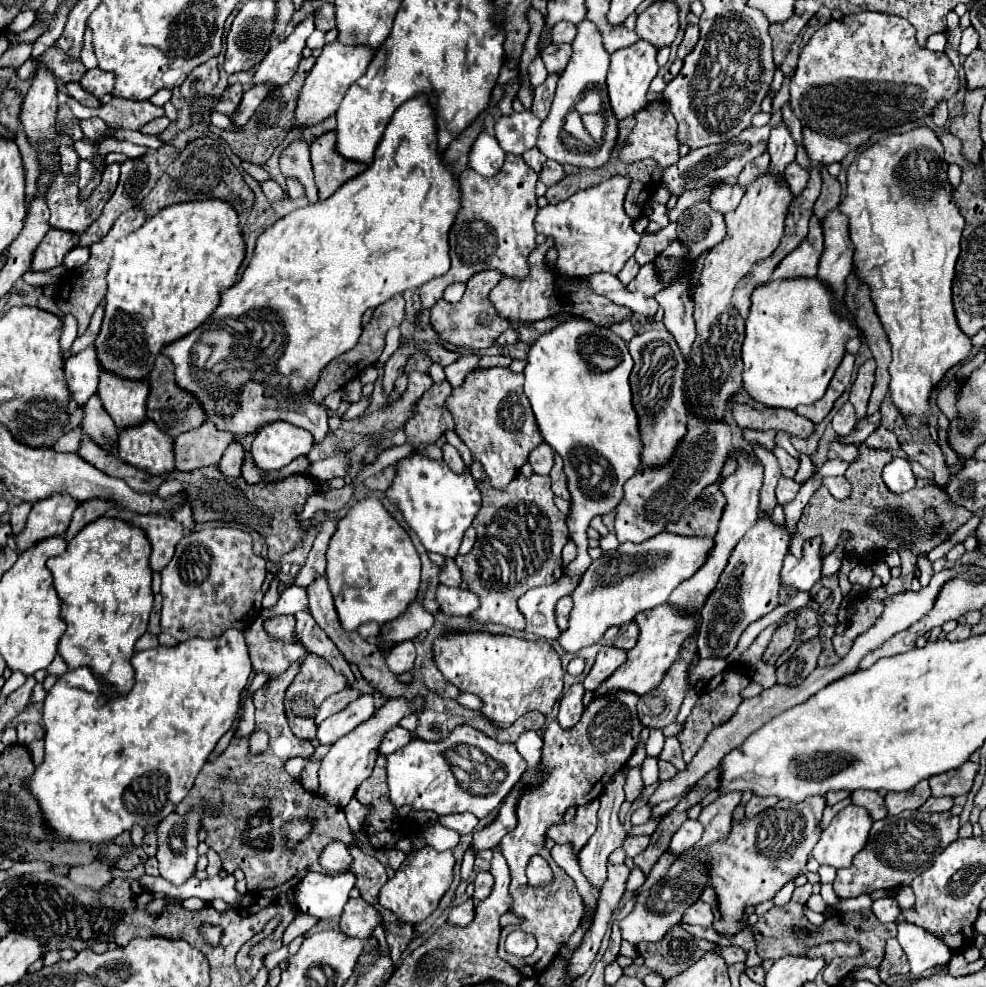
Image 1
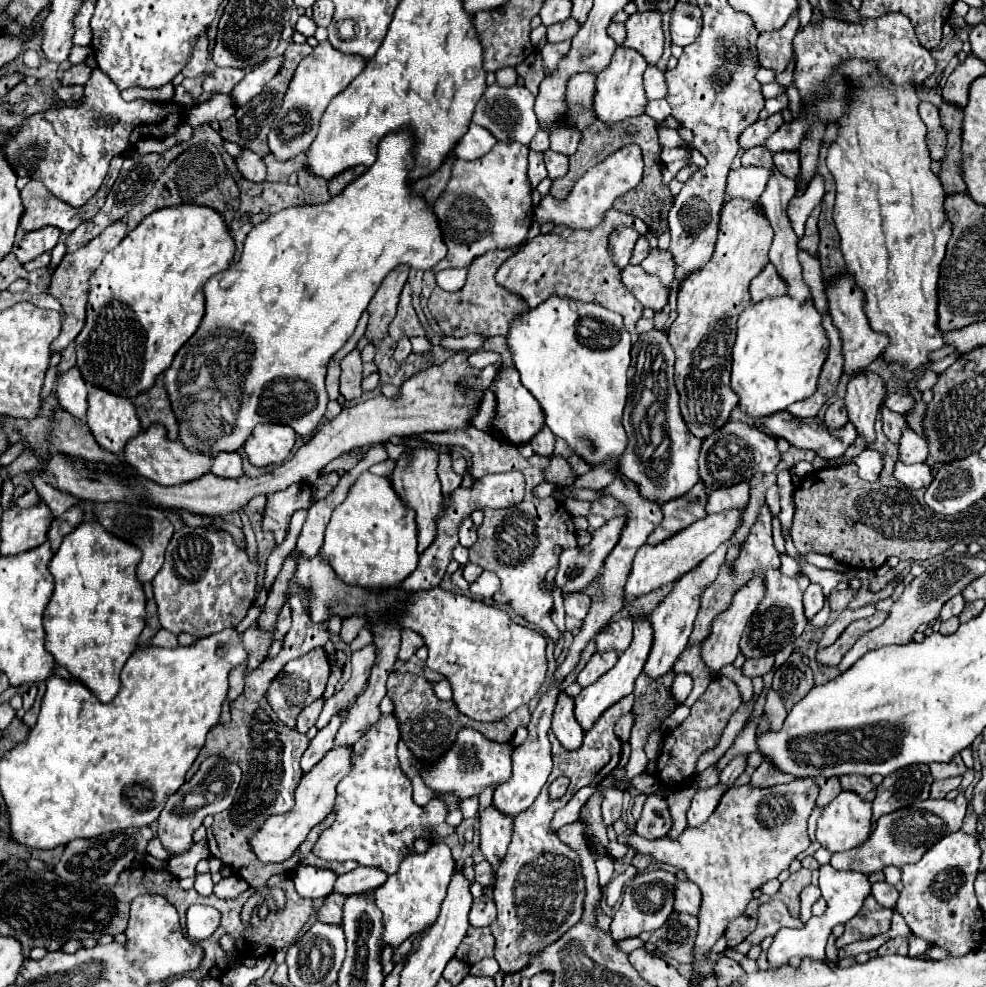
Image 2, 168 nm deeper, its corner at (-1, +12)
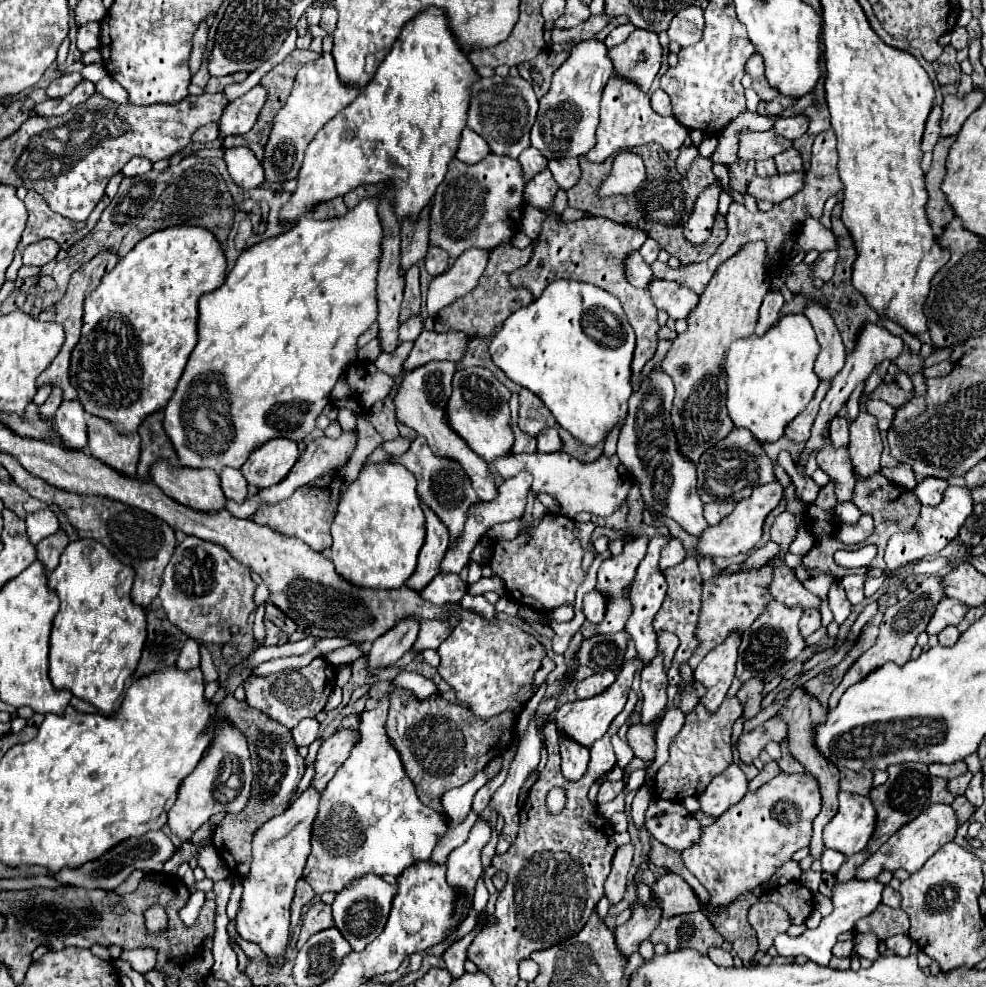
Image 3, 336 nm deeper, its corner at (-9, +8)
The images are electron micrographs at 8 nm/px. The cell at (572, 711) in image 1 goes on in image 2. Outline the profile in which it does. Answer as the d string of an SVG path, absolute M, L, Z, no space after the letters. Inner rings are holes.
M564 690L558 694L558 702L552 718L552 730L558 736L560 744L568 750L574 750L582 744L584 730L574 716L574 698L568 696Z

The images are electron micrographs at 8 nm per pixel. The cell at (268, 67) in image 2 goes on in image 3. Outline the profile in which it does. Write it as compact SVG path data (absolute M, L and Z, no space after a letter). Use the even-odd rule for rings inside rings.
M254 86L250 92L230 102L218 122L220 138L246 134L254 126L264 102L266 102L266 90L262 86Z

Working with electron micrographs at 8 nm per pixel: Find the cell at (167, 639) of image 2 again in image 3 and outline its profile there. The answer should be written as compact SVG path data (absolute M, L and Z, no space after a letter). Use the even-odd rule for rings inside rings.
M186 640L180 656L178 656L178 664L180 670L190 670L190 668L198 668L200 666L200 646L194 640Z

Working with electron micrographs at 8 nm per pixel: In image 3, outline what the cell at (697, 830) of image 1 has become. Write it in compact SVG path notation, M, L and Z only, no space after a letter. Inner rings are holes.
M740 717L733 726L731 736L732 766L726 772L722 772L720 776L716 776L708 784L708 788L702 792L702 796L698 796L698 800L702 804L702 812L708 816L714 816L714 818L722 816L728 808L738 804L748 792L748 780L746 780L744 772L738 768L740 758L735 745L742 734L744 722L746 719Z

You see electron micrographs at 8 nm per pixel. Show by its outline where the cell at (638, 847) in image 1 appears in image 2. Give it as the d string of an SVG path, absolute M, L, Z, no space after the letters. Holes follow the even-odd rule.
M652 794L644 804L642 818L638 820L634 832L646 840L656 840L656 838L664 838L670 826L672 826L672 818L668 812L666 798Z

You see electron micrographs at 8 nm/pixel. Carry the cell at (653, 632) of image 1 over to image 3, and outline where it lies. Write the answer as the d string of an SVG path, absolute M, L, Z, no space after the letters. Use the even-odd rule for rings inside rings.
M636 658L636 660L630 660L624 664L620 676L616 678L616 682L606 690L602 692L598 698L588 698L588 700L576 700L576 702L570 702L570 704L564 704L556 710L554 714L554 724L558 728L560 734L564 734L566 738L590 748L598 738L602 738L610 726L610 722L622 712L624 704L626 704L626 692L630 690L632 686L632 680L634 680L634 672L640 672L642 670L642 662Z

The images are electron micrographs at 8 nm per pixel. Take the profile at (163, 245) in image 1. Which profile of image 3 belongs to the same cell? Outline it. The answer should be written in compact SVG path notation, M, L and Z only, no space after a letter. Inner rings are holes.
M166 228L138 242L84 300L82 336L70 356L70 384L78 392L82 408L114 424L122 434L136 432L148 414L162 410L174 394L186 360L194 350L198 300L202 294L220 288L224 278L226 258L222 258L222 246L202 228Z

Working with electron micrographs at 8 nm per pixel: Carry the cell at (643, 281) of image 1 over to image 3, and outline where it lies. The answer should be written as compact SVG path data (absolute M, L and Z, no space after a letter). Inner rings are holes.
M826 130L826 132L820 132L816 138L814 138L814 146L812 146L812 166L810 170L806 172L806 184L804 184L804 190L798 192L798 196L792 196L790 200L784 200L782 204L774 206L772 210L768 212L748 212L744 208L744 204L740 202L732 202L732 206L728 208L728 214L726 214L726 224L728 224L728 238L722 242L722 246L706 260L706 262L698 262L698 264L688 264L688 266L680 266L678 270L672 270L668 264L664 262L658 262L654 260L650 264L652 272L654 272L654 278L658 280L674 280L690 290L694 290L698 296L704 292L706 284L710 282L710 278L714 276L716 268L728 260L730 256L734 256L736 252L740 252L748 242L756 242L756 240L762 240L766 242L766 260L764 260L764 266L766 270L772 270L774 266L774 256L776 254L782 254L784 252L784 244L798 234L800 226L804 224L806 218L820 218L822 216L822 208L824 208L824 202L838 194L842 190L842 180L838 176L838 154L836 154L836 136L832 130Z

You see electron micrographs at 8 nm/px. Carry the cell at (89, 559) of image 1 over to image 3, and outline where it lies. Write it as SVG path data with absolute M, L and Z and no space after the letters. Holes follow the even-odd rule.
M76 540L68 544L60 556L60 564L48 576L50 590L60 598L60 610L50 634L50 682L56 690L70 690L76 698L90 702L104 716L114 712L114 704L122 696L126 680L134 674L138 656L142 654L142 644L146 642L146 612L130 600L132 580L134 570L126 568L120 560L114 560L114 556L110 556L110 552L94 540Z

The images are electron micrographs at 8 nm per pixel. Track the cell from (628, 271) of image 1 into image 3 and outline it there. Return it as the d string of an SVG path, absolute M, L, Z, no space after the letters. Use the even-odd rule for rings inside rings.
M648 238L644 244L642 244L642 248L640 248L640 256L644 258L644 262L646 264L652 264L656 258L658 258L658 254L660 254L660 244L656 242L656 240L652 240L652 238Z

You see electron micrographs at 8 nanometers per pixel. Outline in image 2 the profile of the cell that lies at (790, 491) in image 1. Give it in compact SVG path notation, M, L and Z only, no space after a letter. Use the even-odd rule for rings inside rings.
M774 484L774 486L768 488L768 492L766 492L766 502L768 502L772 514L778 514L778 512L780 512L780 492L778 492L778 484Z

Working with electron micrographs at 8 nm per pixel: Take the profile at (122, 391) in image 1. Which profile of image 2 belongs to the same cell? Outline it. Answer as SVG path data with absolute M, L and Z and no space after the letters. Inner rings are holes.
M90 386L86 420L98 444L114 454L122 454L124 444L142 430L134 400L100 386Z

